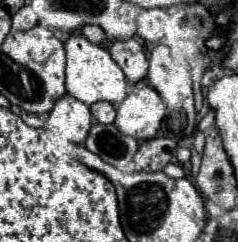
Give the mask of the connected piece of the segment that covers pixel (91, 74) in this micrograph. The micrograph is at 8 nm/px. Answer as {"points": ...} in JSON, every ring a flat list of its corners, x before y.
{"points":[[73,34,65,42,65,50,67,50,65,88,67,88,69,96,73,96,73,98,77,98,77,100,81,100,85,104,107,100,107,102,113,102,117,106,117,104,121,104,125,100,127,78,123,74,123,70,117,66,117,62,111,58,107,48,89,42,83,34]]}

